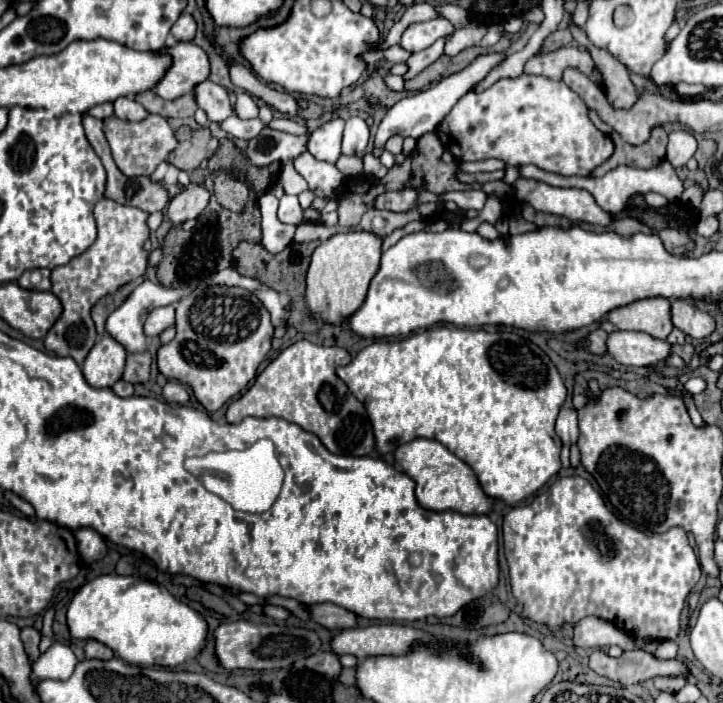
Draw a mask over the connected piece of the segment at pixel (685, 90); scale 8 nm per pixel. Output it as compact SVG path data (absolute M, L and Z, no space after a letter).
M682 82L682 84L676 84L676 92L680 96L684 96L684 98L694 98L694 96L700 96L702 92L706 92L706 88L700 86L700 84L686 84L686 82Z

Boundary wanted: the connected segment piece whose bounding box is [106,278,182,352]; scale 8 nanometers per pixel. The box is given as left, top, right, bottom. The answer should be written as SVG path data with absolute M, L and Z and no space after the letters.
M146 278L108 316L106 330L128 352L142 352L142 350L146 350L146 336L142 332L142 324L144 324L148 312L158 306L168 306L168 304L176 302L180 296L182 296L182 292L164 288L162 284L154 284Z

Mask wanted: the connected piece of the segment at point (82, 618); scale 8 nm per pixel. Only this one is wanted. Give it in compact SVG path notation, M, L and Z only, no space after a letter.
M102 574L88 584L84 584L72 598L68 606L68 630L72 638L80 640L98 640L112 648L128 664L146 664L146 666L178 666L188 658L196 658L206 640L206 620L194 612L190 606L178 602L164 586L148 580L140 580L134 576L120 574Z

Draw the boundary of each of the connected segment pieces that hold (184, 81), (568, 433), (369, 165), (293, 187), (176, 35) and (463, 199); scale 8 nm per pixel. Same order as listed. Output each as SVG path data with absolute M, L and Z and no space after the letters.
M176 42L172 46L162 46L160 54L168 54L172 64L154 86L154 94L164 100L174 100L182 94L188 94L194 84L208 78L210 64L206 52L194 42Z
M560 408L558 420L556 420L556 434L560 436L562 444L574 444L580 436L580 428L578 428L578 414L574 408Z
M364 154L364 174L366 176L374 176L374 178L382 178L388 170L372 156L372 154Z
M292 162L282 164L280 183L284 190L287 191L285 193L289 195L299 195L308 189L307 182L302 178L302 176L300 176L300 174L298 174L297 171L295 171Z
M182 12L180 18L174 22L170 34L174 40L192 40L194 38L194 32L196 32L196 22L190 14Z
M470 190L470 192L448 192L448 194L442 194L444 200L452 200L456 202L460 208L464 210L482 210L484 204L486 204L486 194L482 190Z

